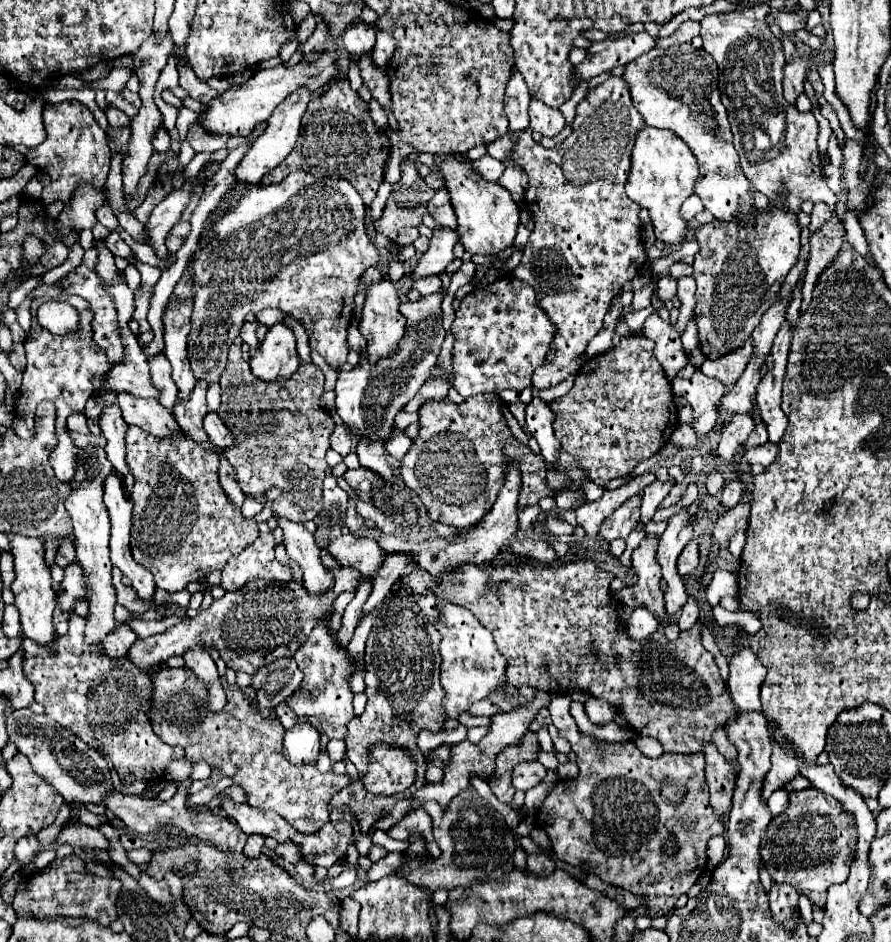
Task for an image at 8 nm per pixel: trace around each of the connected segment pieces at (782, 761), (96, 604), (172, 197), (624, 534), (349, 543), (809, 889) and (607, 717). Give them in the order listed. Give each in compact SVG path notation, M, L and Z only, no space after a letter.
M778 746L772 748L772 768L764 778L764 790L762 798L768 798L776 788L784 786L798 774L798 760L784 754L786 750L780 750Z
M90 448L90 450L80 450L78 454L78 468L72 480L72 494L66 498L64 506L72 518L74 524L74 536L76 536L76 562L82 568L82 574L86 578L86 600L90 604L90 612L86 616L86 644L98 646L106 634L114 628L114 586L112 586L112 576L110 576L110 520L108 520L108 510L102 502L104 494L104 480L112 472L112 464L106 460L104 452L100 456L94 456L94 450L100 448Z
M188 180L180 190L174 190L172 194L168 194L158 206L154 206L148 222L144 224L146 244L154 250L156 258L160 258L160 260L166 260L170 256L164 246L164 238L166 238L168 230L180 220L182 210L188 206L192 186L194 186L194 180Z
M636 494L628 498L616 512L612 512L600 526L600 536L604 540L616 540L616 538L628 538L628 534L638 526L640 520L640 500L642 496Z
M340 534L338 538L326 540L324 550L330 552L342 566L356 568L362 574L374 574L386 556L376 542L368 538L356 540L352 534Z
M814 788L790 792L788 808L772 818L768 830L762 838L760 856L762 856L764 868L768 870L768 874L772 876L774 882L794 886L798 890L798 894L808 896L812 906L824 908L826 890L832 884L842 884L846 880L846 874L850 874L850 854L854 854L854 838L856 838L854 826L850 826L850 822L854 822L854 818L850 818L850 814L846 814L846 810L842 810L842 806L838 806L838 802L834 802L834 798L830 798L830 796L826 796Z
M590 698L586 702L586 714L594 724L606 724L614 718L614 708L610 702L602 702L602 698Z

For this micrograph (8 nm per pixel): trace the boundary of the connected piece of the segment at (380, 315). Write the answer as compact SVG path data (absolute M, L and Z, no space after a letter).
M390 280L374 282L374 284L370 284L370 288L366 292L368 292L368 296L364 302L362 320L360 320L358 330L368 342L368 360L378 362L380 358L388 358L388 356L396 354L400 340L406 336L406 318L398 310L400 298L398 298L398 292Z

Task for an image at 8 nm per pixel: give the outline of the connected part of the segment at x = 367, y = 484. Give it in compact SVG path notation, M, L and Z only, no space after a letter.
M366 468L346 470L344 480L350 484L350 488L356 488L356 490L360 490L362 494L368 494L368 496L370 496L370 490L382 486L382 478L376 476L376 474L372 474L372 472L366 470Z

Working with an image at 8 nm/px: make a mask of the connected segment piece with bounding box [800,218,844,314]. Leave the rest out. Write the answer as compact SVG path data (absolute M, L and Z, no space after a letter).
M830 218L826 226L810 238L810 258L806 268L806 282L802 288L800 314L806 312L806 308L812 302L812 290L814 290L814 282L818 280L818 274L822 274L822 270L838 256L842 242L844 242L844 230L840 218L838 220Z

